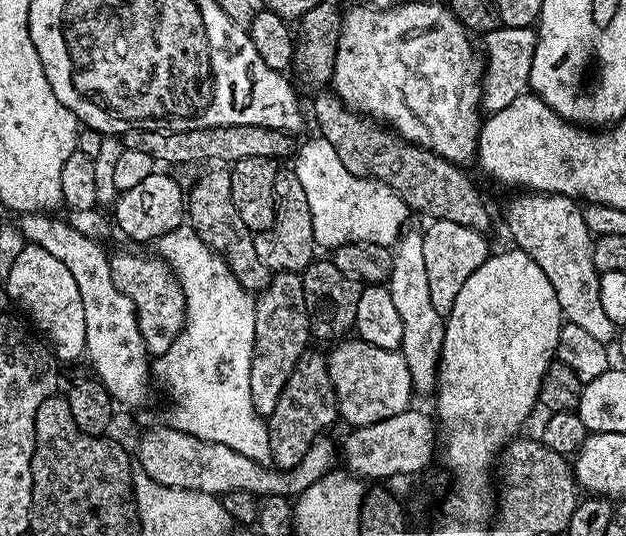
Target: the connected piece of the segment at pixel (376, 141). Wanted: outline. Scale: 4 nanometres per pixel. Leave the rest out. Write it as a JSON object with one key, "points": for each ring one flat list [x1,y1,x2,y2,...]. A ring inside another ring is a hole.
{"points":[[321,92,316,95,313,110,317,113,320,137,335,148,335,156,343,160,343,168,360,178,371,178,394,190,410,211,426,214,429,220,451,220,451,224,463,224,472,230,488,231,489,210,481,199,473,182,465,178,460,165,448,162,421,146,406,142,382,123,355,114,347,109,336,94],[318,97,318,98,317,98]]}

